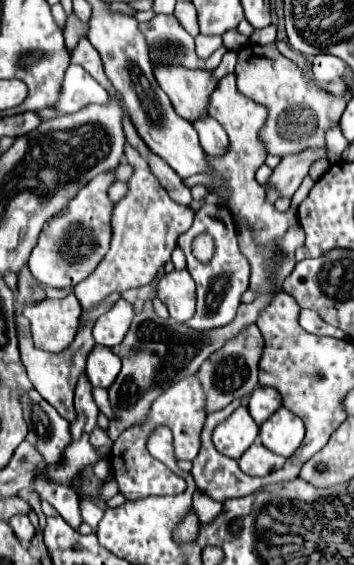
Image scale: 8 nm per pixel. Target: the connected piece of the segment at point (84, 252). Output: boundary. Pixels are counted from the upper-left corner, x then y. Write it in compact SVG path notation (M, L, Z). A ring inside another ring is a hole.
M109 171L97 175L67 203L67 207L63 207L59 215L51 217L45 223L27 263L31 275L39 283L47 287L75 287L79 281L87 279L101 263L101 259L109 251L109 241L111 241L113 203L107 197L107 187L111 183L113 177Z

